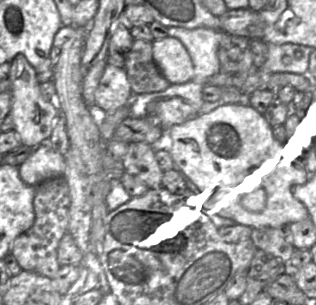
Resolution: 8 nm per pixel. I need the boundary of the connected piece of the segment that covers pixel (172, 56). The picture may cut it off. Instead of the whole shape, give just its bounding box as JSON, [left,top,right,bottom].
[153,38,194,84]

